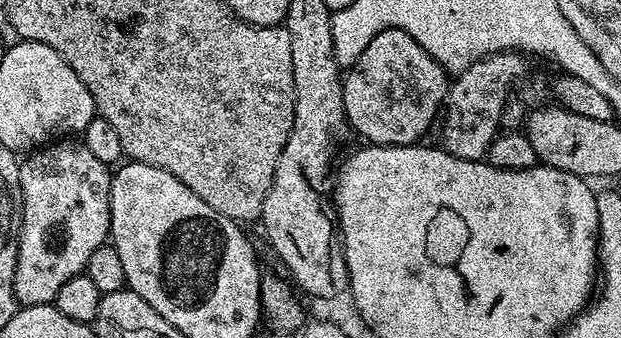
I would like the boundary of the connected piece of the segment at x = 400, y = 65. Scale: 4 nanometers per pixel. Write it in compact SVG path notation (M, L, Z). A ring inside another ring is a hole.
M387 28L382 30L362 50L358 62L354 62L350 71L343 77L344 81L344 115L350 121L350 128L360 136L365 136L368 144L414 144L425 139L424 134L432 123L437 123L442 109L446 103L446 97L450 87L449 73L444 71L444 67L406 30L397 28Z

